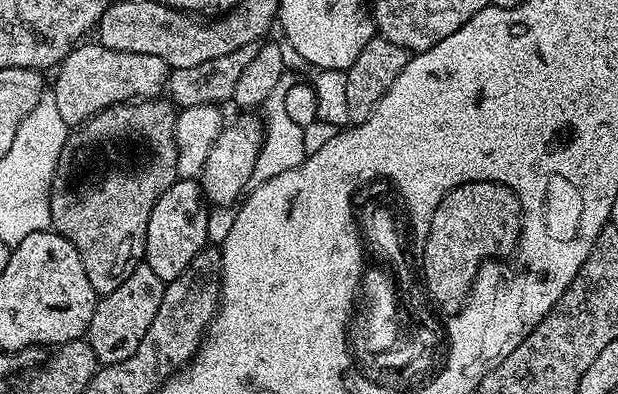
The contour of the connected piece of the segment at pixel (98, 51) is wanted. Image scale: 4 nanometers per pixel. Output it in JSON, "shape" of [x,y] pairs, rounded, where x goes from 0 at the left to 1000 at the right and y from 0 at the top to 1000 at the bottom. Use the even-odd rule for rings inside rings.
{"shape":[[[159,109],[129,112],[115,127],[104,155],[95,157],[86,244],[99,302],[110,322],[126,322],[165,277],[197,266],[220,251],[251,251],[270,223],[273,168],[254,140],[222,140],[202,129],[183,129]]]}

